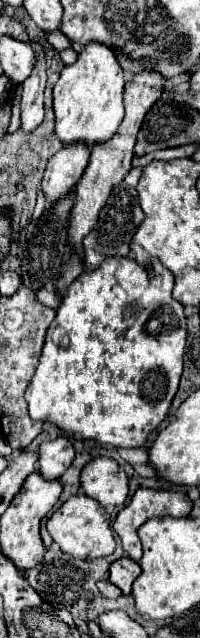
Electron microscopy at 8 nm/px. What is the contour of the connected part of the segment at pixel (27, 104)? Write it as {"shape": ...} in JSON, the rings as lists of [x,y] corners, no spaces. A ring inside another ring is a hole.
{"shape":[[[30,41],[36,63],[32,69],[32,75],[24,81],[24,93],[22,93],[22,125],[20,129],[32,131],[36,129],[44,119],[44,89],[46,89],[46,53],[44,47],[36,41]]]}

